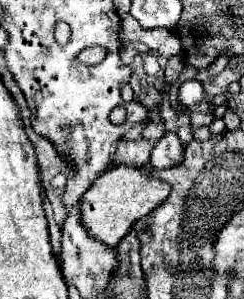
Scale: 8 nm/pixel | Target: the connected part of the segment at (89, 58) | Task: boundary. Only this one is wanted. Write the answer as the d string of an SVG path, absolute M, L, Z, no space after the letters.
M94 46L84 49L79 55L78 59L87 65L96 65L104 60L106 51L101 46Z

